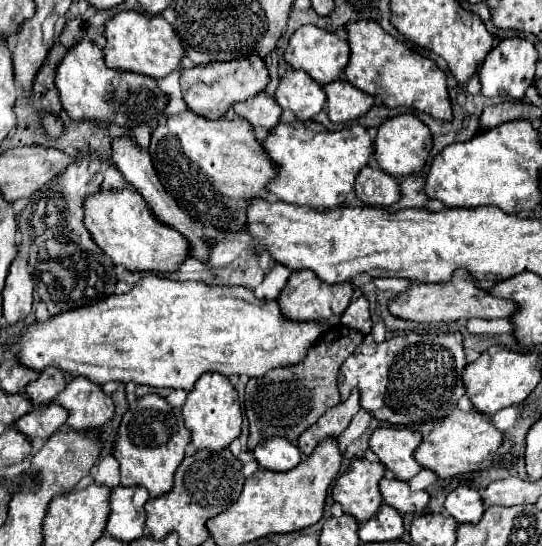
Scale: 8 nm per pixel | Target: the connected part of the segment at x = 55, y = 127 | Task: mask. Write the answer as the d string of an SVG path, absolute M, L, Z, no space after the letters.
M41 114L43 116L43 128L47 130L49 136L59 136L63 132L63 124L59 122L59 118L55 118L53 114Z

